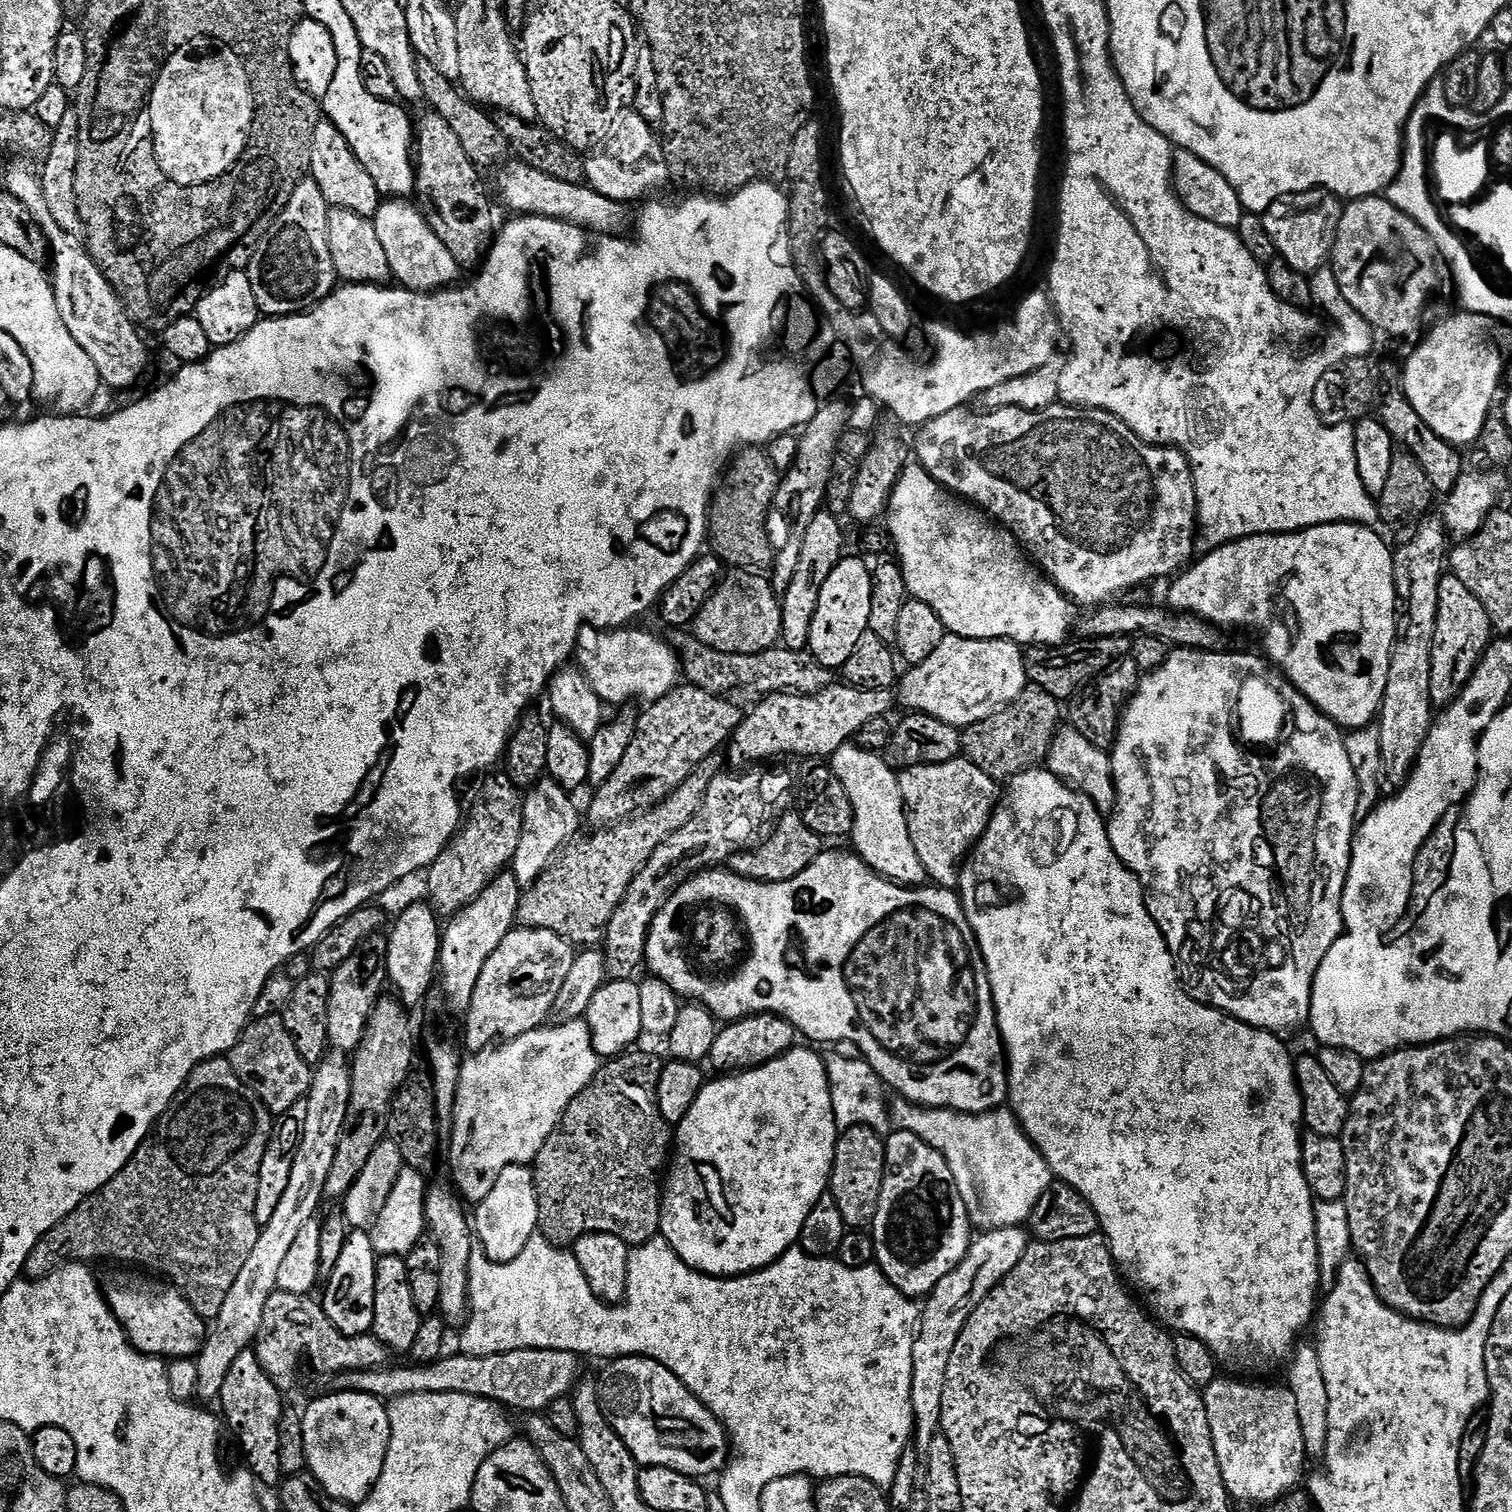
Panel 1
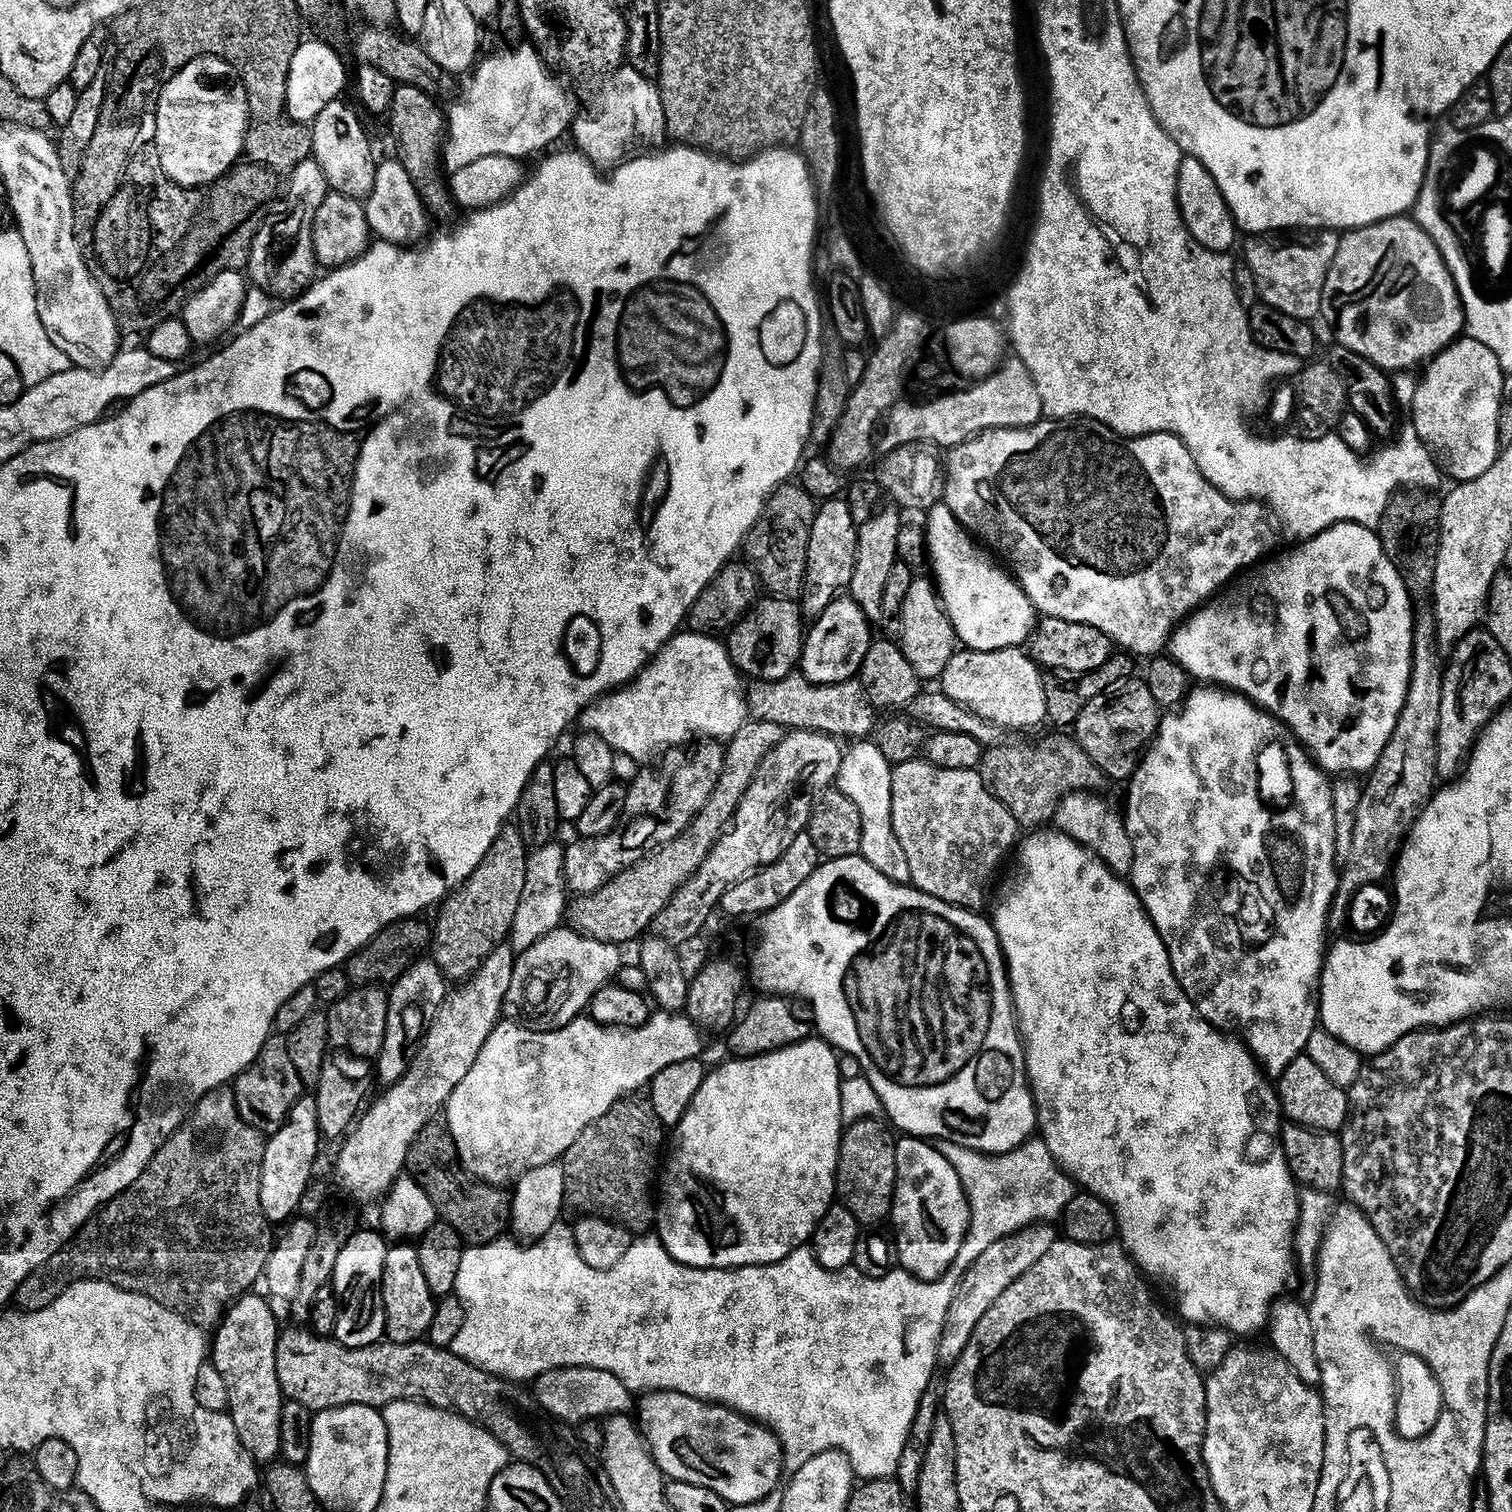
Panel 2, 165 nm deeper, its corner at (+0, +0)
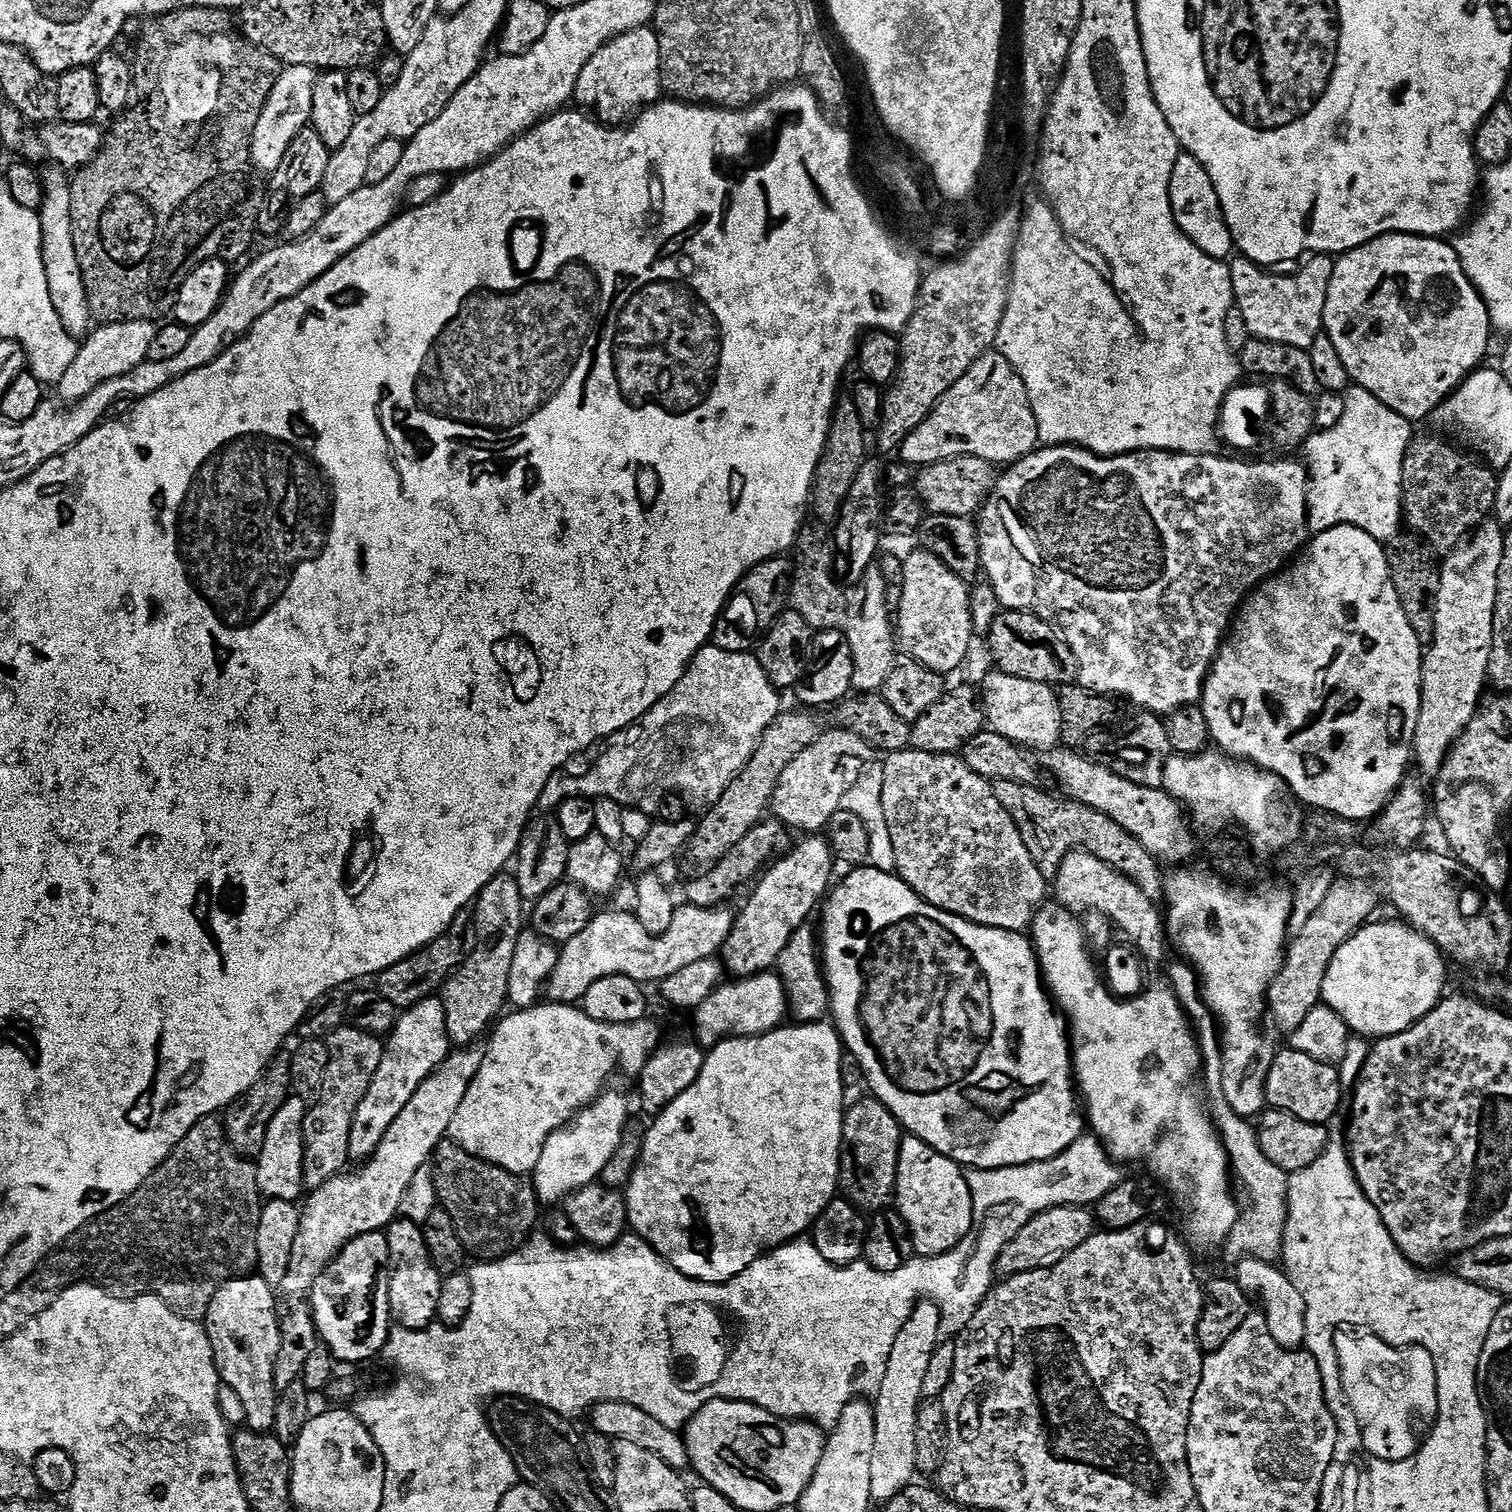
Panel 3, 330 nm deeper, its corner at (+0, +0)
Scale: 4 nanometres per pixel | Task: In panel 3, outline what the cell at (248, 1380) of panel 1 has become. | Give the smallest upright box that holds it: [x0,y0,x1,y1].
[202,1274,282,1433]

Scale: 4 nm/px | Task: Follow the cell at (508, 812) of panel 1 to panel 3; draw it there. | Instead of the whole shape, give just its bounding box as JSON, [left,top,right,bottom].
[442,875,526,1046]

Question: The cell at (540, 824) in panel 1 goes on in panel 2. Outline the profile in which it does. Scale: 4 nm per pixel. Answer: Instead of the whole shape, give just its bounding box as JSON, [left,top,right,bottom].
[510,842,570,954]

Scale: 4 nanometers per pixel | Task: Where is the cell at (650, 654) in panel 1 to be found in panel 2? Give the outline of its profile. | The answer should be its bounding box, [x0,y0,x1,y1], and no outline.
[578,630,750,762]

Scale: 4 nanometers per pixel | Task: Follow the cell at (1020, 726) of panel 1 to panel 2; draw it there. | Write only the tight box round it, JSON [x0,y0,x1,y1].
[979,739,1106,830]

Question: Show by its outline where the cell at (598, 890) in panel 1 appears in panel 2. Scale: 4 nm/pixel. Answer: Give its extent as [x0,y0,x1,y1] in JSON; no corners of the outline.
[570,719,785,946]

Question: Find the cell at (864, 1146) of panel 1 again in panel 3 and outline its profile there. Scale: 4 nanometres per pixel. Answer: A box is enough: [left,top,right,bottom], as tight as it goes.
[839,1094,902,1214]

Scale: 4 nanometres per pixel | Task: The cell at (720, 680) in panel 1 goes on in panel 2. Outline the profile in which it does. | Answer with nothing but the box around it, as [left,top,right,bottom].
[746,674,878,742]

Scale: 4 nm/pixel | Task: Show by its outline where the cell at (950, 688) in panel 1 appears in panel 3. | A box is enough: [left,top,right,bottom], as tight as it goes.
[982,670,1062,750]

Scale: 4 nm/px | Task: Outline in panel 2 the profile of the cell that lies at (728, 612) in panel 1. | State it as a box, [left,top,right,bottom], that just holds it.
[726,599,806,682]

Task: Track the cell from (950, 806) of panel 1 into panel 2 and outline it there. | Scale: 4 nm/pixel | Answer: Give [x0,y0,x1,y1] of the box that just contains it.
[892,758,1022,913]

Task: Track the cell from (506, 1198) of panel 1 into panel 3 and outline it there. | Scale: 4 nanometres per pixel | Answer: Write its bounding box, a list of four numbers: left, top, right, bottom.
[530,1090,628,1205]

